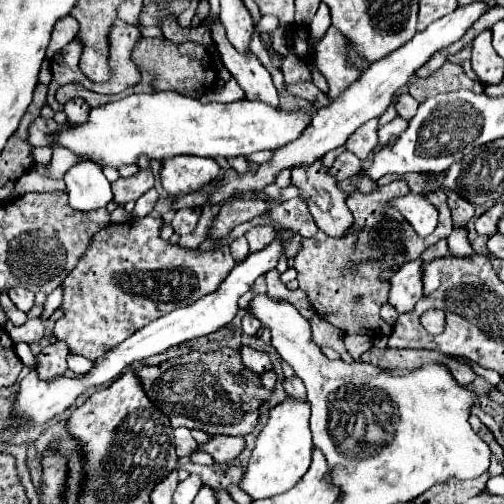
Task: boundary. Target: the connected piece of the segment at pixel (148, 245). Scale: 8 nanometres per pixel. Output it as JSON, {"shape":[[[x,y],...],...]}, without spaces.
{"shape":[[[152,210],[142,220],[110,224],[92,238],[88,252],[64,280],[64,316],[54,326],[54,336],[66,342],[72,354],[80,354],[94,362],[98,356],[106,354],[110,348],[126,340],[130,334],[144,328],[152,320],[168,314],[182,302],[190,304],[196,302],[200,296],[214,292],[214,288],[218,288],[218,284],[234,268],[236,262],[230,256],[230,246],[216,246],[206,252],[182,248],[160,238],[162,226],[162,214]]]}

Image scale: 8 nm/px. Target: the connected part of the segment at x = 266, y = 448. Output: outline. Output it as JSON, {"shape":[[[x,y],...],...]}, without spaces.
{"shape":[[[286,396],[284,402],[270,408],[268,422],[258,434],[256,448],[252,450],[252,456],[242,480],[242,490],[248,492],[254,500],[282,494],[290,490],[306,474],[306,468],[310,468],[312,450],[314,450],[308,422],[310,422],[310,402],[306,400],[302,402],[292,396]]]}

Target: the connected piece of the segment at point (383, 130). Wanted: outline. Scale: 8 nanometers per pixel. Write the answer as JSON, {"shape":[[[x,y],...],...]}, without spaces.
{"shape":[[[397,116],[391,122],[380,127],[378,130],[379,145],[383,146],[388,144],[389,140],[393,137],[398,137],[402,132],[404,132],[408,127],[408,121],[401,119]]]}

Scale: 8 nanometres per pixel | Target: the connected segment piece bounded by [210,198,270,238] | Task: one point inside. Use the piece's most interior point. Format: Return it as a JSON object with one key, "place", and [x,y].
{"place":[235,212]}

